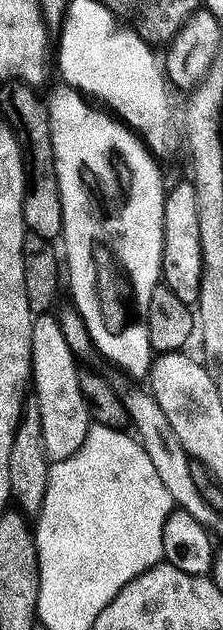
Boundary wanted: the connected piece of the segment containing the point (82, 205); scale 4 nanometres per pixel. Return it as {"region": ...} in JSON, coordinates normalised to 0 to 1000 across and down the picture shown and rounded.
{"region":[[[291,135],[265,140],[242,152],[220,152],[215,168],[251,275],[287,325],[287,424],[305,432],[305,462],[314,456],[332,473],[323,487],[377,510],[426,559],[556,594],[650,603],[700,563],[664,541],[664,490],[682,484],[682,465],[700,465],[731,448],[735,325],[753,289],[709,267],[722,265],[713,254],[561,195],[444,173],[368,146]]]}

